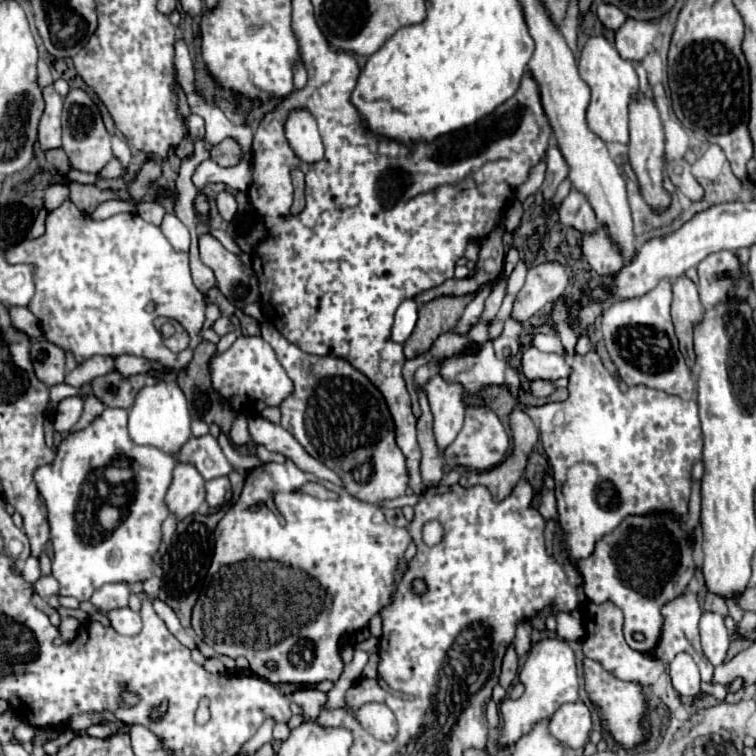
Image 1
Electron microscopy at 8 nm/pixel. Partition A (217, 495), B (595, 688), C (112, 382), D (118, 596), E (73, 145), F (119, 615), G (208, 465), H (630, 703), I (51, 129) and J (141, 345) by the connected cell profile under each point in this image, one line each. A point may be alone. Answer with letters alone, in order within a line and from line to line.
A
B H
C
D
E
F
G
I
J

